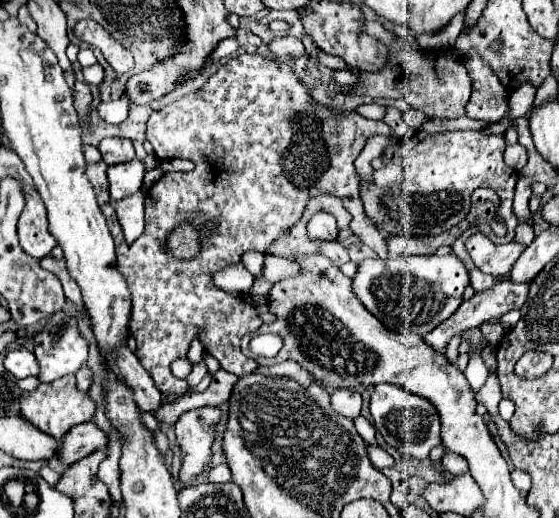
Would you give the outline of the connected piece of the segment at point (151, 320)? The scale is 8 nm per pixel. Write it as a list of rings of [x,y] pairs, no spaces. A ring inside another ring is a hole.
[[[238,55],[222,65],[202,89],[196,93],[184,95],[168,107],[154,111],[148,119],[146,139],[152,143],[154,154],[159,160],[184,158],[192,159],[196,169],[190,173],[164,173],[146,193],[146,229],[134,241],[126,243],[124,233],[120,229],[118,217],[110,203],[102,205],[102,213],[110,225],[110,233],[116,241],[116,267],[122,271],[128,287],[132,291],[132,335],[138,343],[138,359],[142,367],[152,375],[156,387],[164,393],[184,394],[188,389],[185,379],[177,379],[170,373],[170,363],[174,359],[186,357],[190,343],[194,337],[200,339],[204,351],[218,359],[220,367],[234,373],[246,375],[254,373],[260,365],[256,359],[248,359],[240,351],[240,339],[249,332],[254,332],[262,319],[255,307],[246,303],[244,297],[236,297],[228,291],[222,291],[214,285],[212,275],[230,263],[238,263],[240,257],[248,251],[268,253],[270,245],[280,239],[290,227],[298,223],[308,201],[316,195],[336,195],[342,205],[354,217],[352,229],[354,233],[376,251],[378,257],[388,257],[386,237],[370,225],[368,217],[362,211],[360,195],[358,195],[358,173],[354,167],[354,159],[360,155],[366,139],[370,135],[390,135],[390,127],[384,121],[370,121],[360,117],[358,113],[336,115],[324,105],[318,105],[310,97],[310,89],[296,77],[294,69],[276,59],[268,59],[262,55]],[[180,223],[192,223],[198,231],[214,223],[216,229],[212,233],[200,231],[200,251],[192,259],[178,259],[168,255],[166,239]]]

